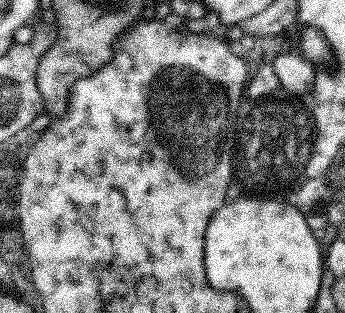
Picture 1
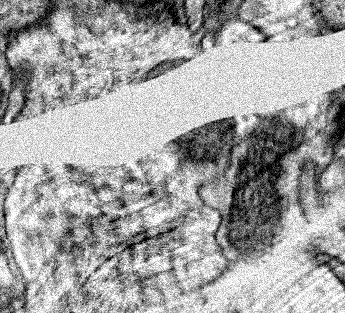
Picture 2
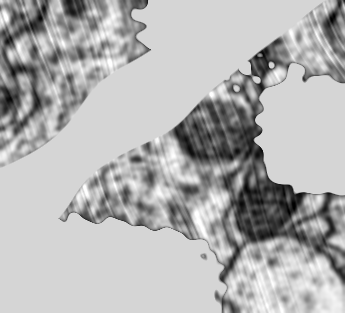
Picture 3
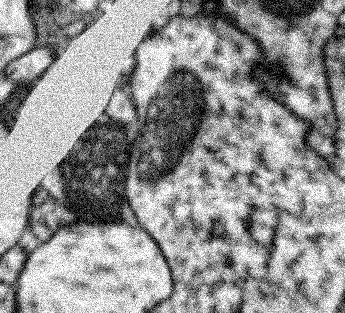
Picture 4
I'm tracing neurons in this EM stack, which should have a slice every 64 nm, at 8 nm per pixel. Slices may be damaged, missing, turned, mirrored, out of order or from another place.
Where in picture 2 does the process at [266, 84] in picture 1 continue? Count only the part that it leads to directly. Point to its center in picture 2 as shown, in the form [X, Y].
[244, 120]

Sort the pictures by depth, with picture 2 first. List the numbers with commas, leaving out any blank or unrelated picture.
2, 3, 4, 1

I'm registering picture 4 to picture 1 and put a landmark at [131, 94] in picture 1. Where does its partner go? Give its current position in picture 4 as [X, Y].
[221, 98]

